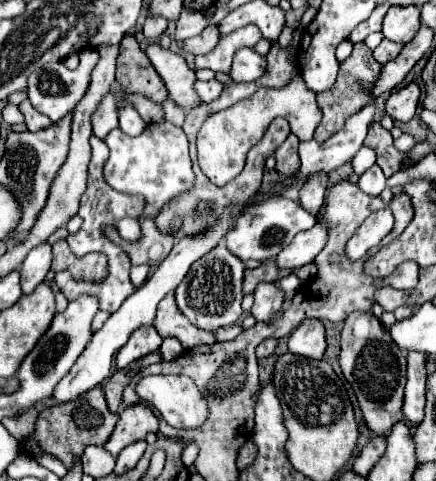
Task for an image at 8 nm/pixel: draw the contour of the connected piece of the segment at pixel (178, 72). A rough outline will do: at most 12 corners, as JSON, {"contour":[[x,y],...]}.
{"contour":[[158,42],[146,56],[170,100],[187,110],[200,103],[195,71]]}

